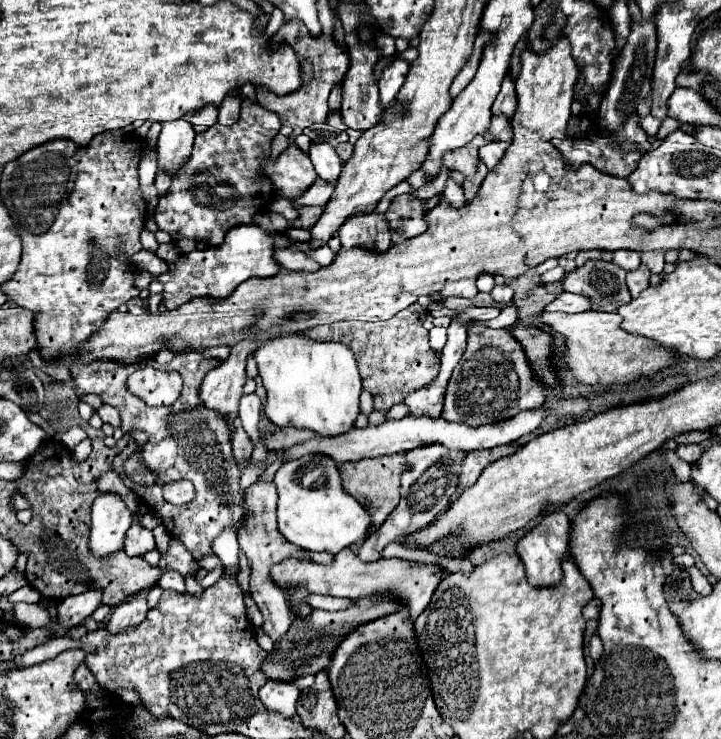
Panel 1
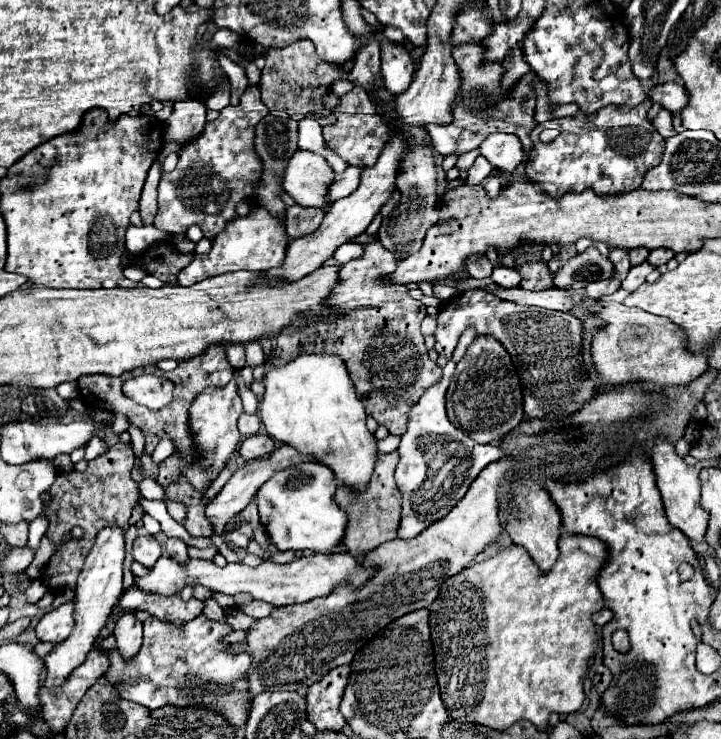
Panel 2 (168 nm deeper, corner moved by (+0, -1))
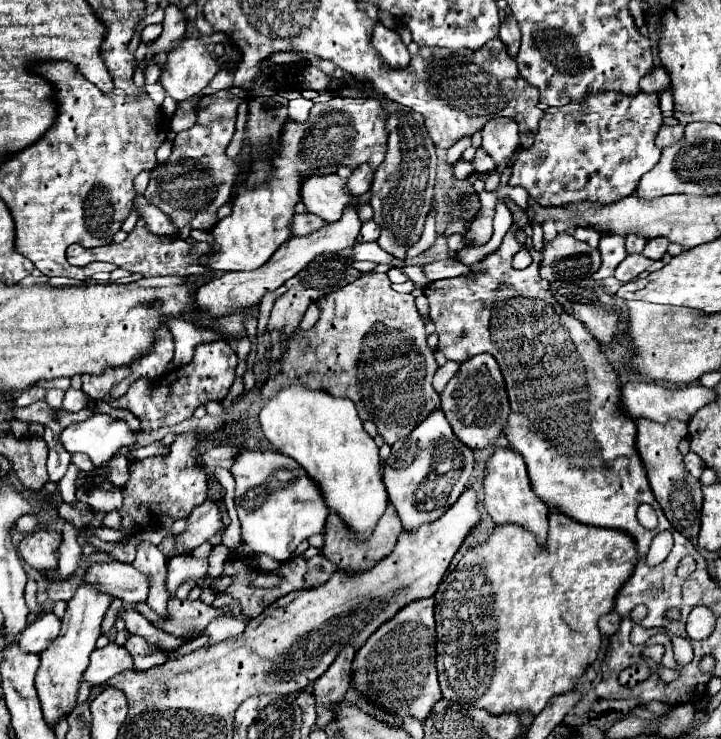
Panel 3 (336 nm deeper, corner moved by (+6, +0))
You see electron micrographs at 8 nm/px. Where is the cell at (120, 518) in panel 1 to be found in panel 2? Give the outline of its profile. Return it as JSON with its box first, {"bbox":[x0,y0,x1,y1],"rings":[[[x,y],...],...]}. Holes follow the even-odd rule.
{"bbox":[44,528,124,688],"rings":[[[104,528],[98,532],[94,548],[86,556],[84,568],[78,576],[76,584],[76,596],[74,596],[74,630],[72,634],[56,644],[52,652],[44,658],[46,662],[46,680],[44,686],[54,688],[66,682],[66,678],[72,674],[74,668],[78,668],[88,652],[94,648],[96,638],[100,636],[100,630],[106,626],[108,616],[112,614],[118,598],[122,596],[122,562],[124,562],[124,532],[120,528]]]}

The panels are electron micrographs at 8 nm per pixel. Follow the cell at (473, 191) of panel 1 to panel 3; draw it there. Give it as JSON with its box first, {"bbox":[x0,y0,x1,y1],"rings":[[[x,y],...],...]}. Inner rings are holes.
{"bbox":[472,149,496,175],"rings":[[[478,149],[478,151],[476,151],[476,155],[474,155],[474,159],[472,159],[472,165],[474,165],[474,169],[476,169],[476,173],[478,173],[478,175],[496,171],[494,161],[492,161],[492,159],[488,159],[488,155],[486,155],[486,151],[484,151],[484,149]]]}

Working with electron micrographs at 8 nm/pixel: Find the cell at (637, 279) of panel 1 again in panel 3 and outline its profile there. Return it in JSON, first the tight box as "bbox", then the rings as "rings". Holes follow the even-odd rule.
{"bbox":[614,255,654,283],"rings":[[[628,255],[616,269],[614,277],[620,281],[620,283],[628,283],[632,279],[636,279],[642,271],[646,271],[654,261],[644,257],[644,255]]]}

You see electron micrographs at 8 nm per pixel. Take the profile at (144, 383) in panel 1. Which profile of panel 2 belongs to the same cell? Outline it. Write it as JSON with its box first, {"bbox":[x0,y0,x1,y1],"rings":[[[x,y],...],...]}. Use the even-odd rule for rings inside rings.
{"bbox":[122,374,174,410],"rings":[[[146,374],[146,376],[126,380],[124,386],[122,386],[122,392],[130,400],[134,400],[134,402],[138,402],[142,406],[148,406],[150,410],[160,410],[160,408],[170,404],[174,384],[170,384],[170,380]]]}

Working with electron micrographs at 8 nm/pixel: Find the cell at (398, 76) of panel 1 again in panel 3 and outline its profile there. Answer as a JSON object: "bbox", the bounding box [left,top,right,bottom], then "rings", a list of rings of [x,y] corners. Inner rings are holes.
{"bbox":[372,23,410,69],"rings":[[[382,23],[374,27],[372,33],[372,45],[380,53],[380,57],[392,67],[392,69],[404,69],[410,63],[410,55],[406,45],[400,41],[398,33],[392,29],[386,29]]]}

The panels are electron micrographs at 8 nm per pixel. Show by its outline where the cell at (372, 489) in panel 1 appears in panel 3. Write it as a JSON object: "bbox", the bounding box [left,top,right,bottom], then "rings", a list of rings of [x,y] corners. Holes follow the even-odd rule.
{"bbox":[322,505,402,571],"rings":[[[388,505],[386,513],[380,517],[380,521],[376,523],[376,529],[372,531],[372,535],[364,541],[356,539],[356,535],[348,529],[346,523],[342,523],[342,519],[330,511],[328,515],[328,523],[326,523],[326,531],[324,531],[324,547],[322,547],[322,555],[328,557],[330,561],[334,561],[338,565],[338,569],[346,569],[346,571],[364,571],[368,567],[372,567],[376,561],[384,559],[396,545],[398,535],[402,533],[402,523],[396,515],[396,509],[392,505]]]}

